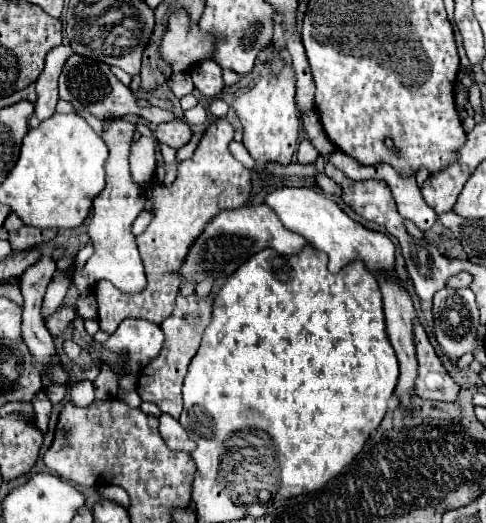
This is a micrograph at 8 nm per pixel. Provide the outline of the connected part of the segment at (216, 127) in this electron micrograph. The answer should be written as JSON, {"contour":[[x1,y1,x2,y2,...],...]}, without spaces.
{"contour":[[215,119,203,133,191,159,181,163,181,171,173,185,165,189,151,189,147,199,153,203,153,219,149,227,135,237,137,249,141,253,147,287,139,293,123,293,113,287,109,281,97,281,91,293,95,291,99,325,103,331,113,333,119,323,127,317,147,319,155,325,161,325,175,307,175,295,179,291,179,267,183,265,189,247,203,233,205,225,225,209,237,209,245,205,251,189,251,171,239,165,229,153,229,141,233,139,233,127,225,119]]}

